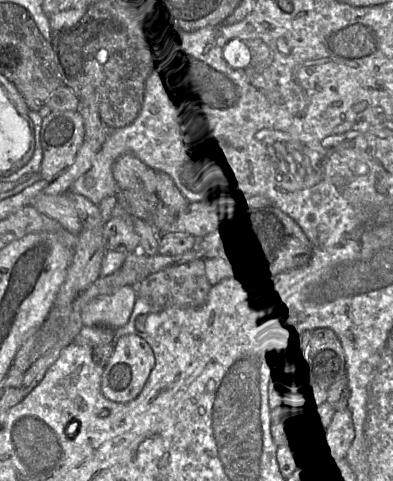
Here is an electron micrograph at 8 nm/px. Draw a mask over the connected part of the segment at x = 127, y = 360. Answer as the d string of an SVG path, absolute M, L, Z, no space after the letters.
M136 334L121 336L114 346L113 355L104 366L101 391L111 401L126 403L134 400L143 390L155 366L155 355L149 343Z

